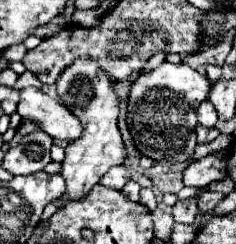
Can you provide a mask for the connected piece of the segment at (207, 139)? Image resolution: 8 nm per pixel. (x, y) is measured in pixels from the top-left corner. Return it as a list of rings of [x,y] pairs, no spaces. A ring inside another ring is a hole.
[[[197,125],[197,143],[211,143],[217,135],[219,135],[219,131],[213,127],[213,129],[207,129],[207,127],[201,127],[201,125]]]

